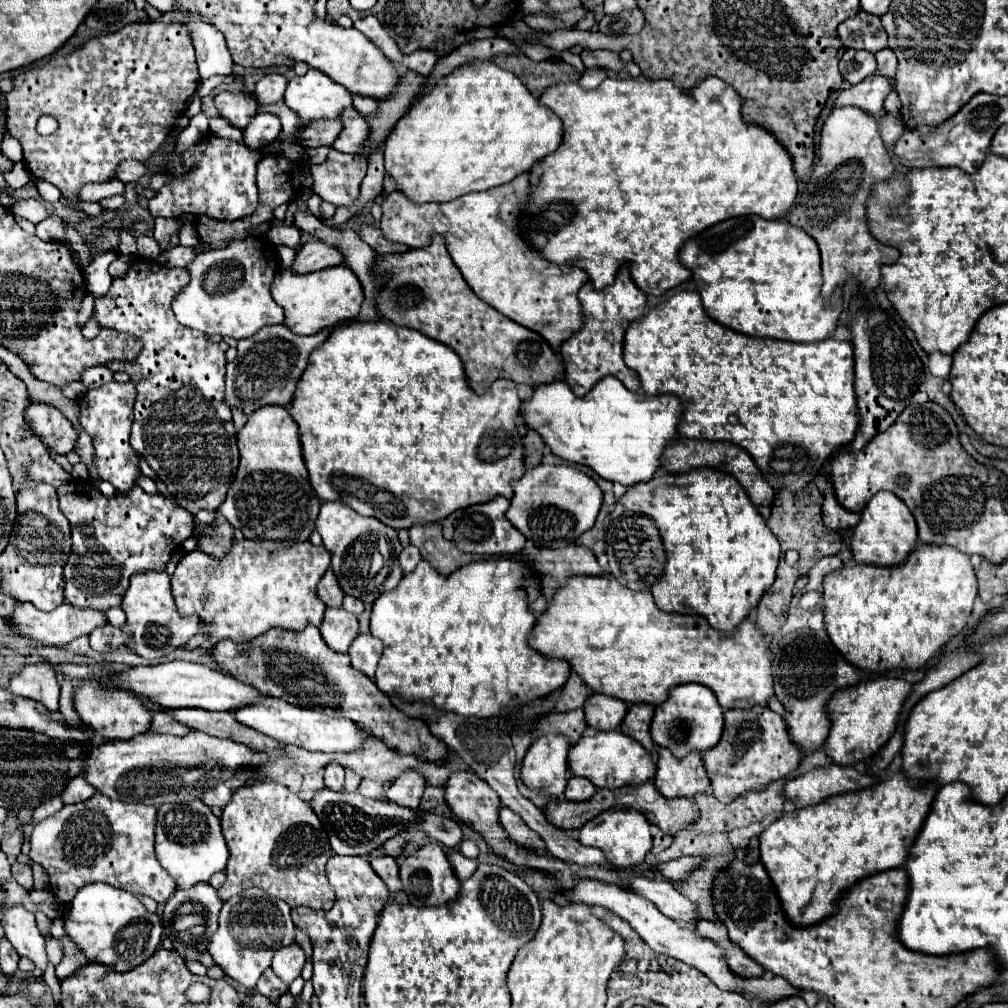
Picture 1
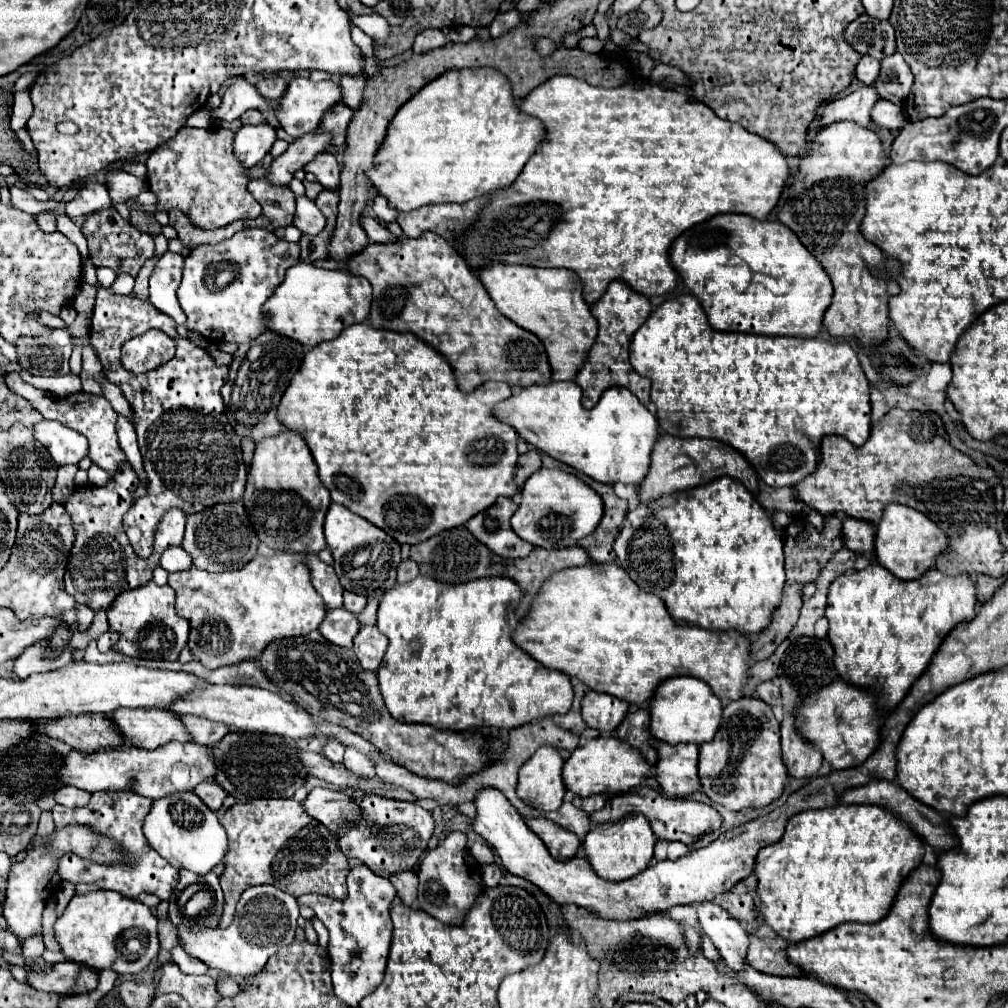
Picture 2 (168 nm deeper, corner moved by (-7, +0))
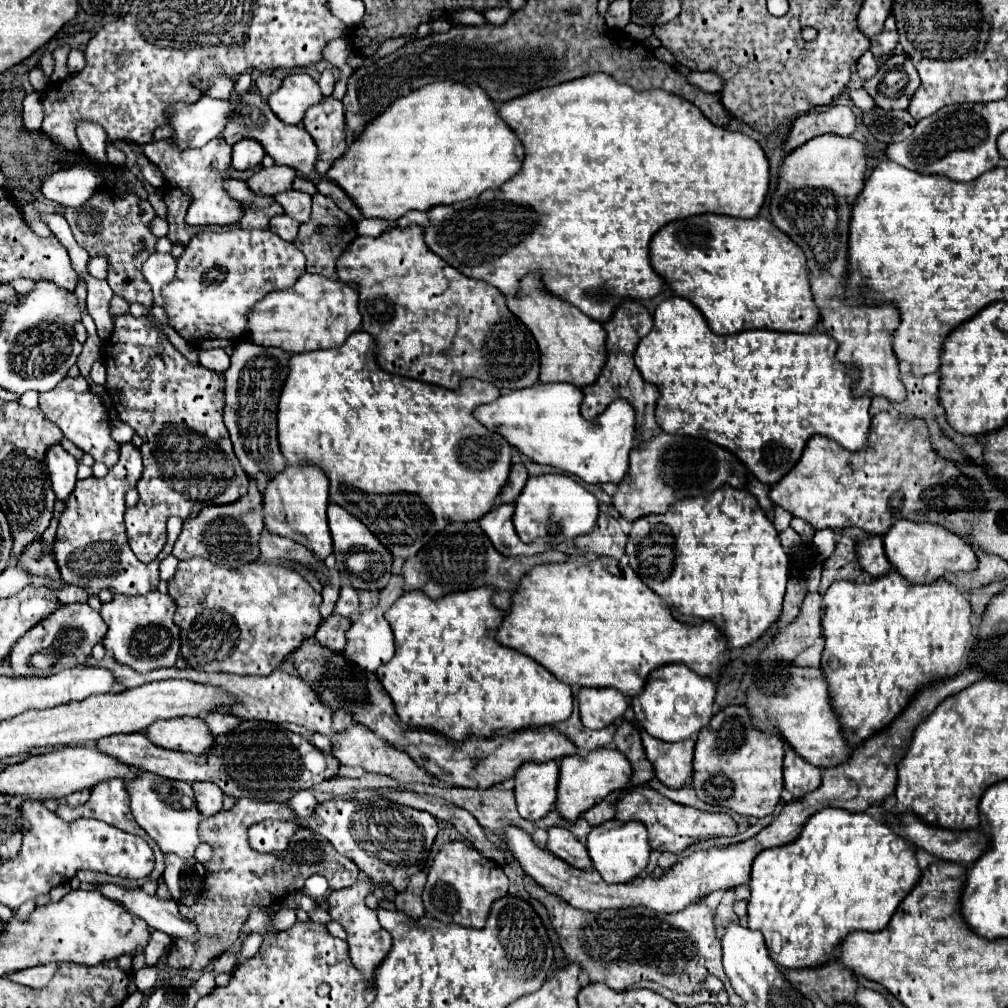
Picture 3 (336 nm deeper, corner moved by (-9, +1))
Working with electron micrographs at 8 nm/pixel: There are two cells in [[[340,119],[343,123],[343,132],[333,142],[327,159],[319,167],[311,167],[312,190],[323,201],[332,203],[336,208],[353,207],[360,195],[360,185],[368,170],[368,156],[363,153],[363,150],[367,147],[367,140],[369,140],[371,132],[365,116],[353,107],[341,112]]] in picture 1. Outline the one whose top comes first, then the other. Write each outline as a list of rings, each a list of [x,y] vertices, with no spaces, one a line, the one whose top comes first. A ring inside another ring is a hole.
[[[353,107],[341,112],[340,119],[343,132],[333,142],[332,149],[342,153],[362,154],[371,132],[367,119]]]
[[[330,149],[319,167],[311,167],[312,190],[335,207],[353,207],[368,170],[368,156]]]

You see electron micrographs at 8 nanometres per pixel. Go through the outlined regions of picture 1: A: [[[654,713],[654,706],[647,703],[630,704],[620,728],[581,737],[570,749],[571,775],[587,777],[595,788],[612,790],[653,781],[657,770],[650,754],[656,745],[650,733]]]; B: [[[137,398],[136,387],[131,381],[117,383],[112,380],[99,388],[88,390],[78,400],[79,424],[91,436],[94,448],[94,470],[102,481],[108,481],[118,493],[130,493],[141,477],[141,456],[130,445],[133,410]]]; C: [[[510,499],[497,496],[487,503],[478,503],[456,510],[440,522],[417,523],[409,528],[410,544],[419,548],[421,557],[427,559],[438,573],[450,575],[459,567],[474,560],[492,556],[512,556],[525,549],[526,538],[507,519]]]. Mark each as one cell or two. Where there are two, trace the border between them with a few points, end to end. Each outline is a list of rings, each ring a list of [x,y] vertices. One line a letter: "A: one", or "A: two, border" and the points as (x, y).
A: two, border (619, 729), (635, 739), (650, 751)
B: one
C: two, border (440, 522), (442, 534), (457, 548), (478, 555), (481, 558)

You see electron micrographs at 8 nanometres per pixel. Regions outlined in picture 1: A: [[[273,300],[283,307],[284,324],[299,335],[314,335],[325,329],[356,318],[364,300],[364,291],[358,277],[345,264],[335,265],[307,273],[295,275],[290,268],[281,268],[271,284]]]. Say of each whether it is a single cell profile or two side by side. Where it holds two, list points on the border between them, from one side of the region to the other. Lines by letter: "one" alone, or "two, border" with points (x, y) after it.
A: one

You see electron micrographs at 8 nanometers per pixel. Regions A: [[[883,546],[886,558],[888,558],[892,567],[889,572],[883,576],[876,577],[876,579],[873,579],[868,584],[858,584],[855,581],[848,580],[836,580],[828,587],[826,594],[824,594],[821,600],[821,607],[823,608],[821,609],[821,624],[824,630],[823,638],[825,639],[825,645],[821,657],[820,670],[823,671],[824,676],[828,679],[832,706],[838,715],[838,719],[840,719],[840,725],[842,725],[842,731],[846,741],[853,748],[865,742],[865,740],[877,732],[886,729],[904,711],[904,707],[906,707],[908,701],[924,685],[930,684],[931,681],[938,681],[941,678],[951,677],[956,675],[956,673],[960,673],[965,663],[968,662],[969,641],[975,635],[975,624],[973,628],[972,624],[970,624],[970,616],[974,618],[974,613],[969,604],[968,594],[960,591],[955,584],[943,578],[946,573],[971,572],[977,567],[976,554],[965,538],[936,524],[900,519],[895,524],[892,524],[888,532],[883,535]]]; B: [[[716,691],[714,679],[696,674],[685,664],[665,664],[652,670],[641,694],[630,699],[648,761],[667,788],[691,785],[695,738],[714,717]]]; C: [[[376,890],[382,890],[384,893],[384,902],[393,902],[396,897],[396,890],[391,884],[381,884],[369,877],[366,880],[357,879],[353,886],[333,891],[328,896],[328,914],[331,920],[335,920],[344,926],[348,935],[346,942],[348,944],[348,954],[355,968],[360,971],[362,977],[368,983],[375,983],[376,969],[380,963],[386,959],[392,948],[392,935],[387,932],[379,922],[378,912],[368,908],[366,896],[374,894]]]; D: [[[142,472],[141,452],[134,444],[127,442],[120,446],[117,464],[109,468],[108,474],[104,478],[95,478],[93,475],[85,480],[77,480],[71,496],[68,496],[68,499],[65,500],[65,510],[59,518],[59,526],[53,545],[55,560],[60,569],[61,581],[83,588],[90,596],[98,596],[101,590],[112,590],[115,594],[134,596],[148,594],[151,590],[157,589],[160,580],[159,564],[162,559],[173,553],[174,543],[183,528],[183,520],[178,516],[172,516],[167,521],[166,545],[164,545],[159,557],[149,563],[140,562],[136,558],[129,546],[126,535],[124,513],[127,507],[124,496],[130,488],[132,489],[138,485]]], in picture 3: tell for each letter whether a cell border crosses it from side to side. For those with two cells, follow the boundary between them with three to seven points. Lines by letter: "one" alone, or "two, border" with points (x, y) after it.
A: two, border (891, 568), (895, 569), (912, 583), (932, 582), (942, 577)
B: two, border (639, 726), (657, 739), (664, 741), (680, 741), (688, 737), (694, 739)
C: one
D: one

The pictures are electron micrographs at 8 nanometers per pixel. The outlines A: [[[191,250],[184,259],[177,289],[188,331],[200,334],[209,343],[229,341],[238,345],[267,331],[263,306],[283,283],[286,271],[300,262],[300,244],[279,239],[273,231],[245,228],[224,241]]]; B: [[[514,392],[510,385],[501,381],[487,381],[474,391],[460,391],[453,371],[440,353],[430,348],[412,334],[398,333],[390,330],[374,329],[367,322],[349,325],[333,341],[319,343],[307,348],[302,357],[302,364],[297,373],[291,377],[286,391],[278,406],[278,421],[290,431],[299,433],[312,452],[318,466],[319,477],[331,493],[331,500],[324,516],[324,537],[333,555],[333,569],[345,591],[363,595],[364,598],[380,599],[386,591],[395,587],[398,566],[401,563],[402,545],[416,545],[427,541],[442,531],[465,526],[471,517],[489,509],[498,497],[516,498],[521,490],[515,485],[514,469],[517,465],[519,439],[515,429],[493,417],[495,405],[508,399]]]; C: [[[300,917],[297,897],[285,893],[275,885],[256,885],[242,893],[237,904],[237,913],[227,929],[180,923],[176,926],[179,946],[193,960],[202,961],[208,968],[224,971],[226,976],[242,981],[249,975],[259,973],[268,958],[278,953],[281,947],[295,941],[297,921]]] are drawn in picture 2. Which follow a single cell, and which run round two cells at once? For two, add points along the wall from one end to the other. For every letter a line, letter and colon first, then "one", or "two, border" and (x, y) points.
A: one
B: two, border (333, 502), (343, 504), (351, 512), (375, 524), (400, 546)
C: one

